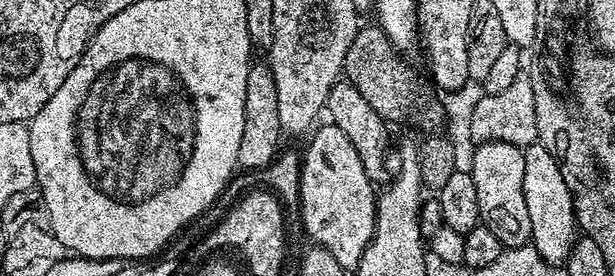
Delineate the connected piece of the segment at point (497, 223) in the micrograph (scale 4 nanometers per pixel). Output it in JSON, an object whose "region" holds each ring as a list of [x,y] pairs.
{"region":[[[494,141],[475,148],[472,176],[478,189],[478,209],[483,226],[498,237],[504,248],[523,247],[532,238],[529,210],[526,209],[522,183],[525,176],[524,152],[519,147]]]}

